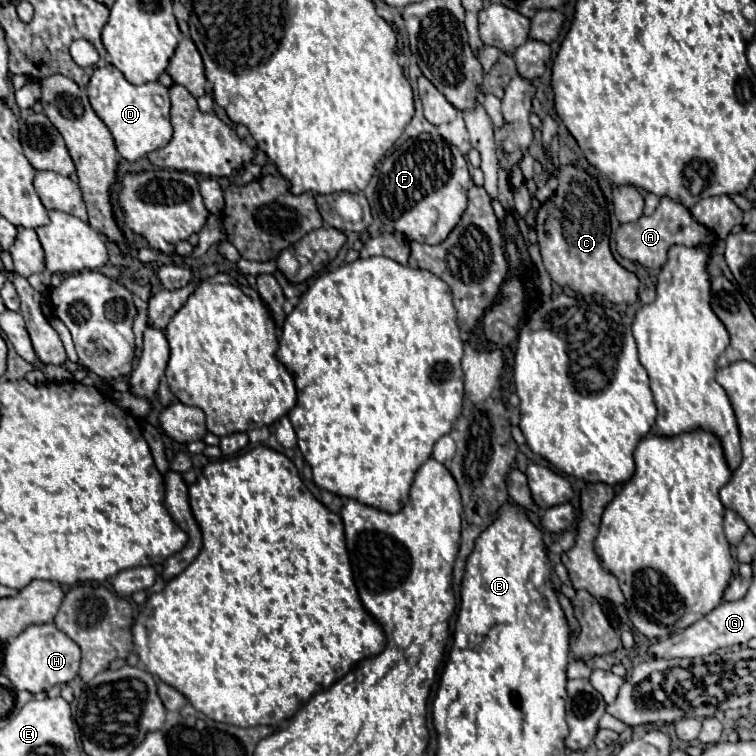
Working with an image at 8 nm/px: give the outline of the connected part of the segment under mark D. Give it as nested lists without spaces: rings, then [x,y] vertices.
[[[106,64],[96,68],[90,82],[88,82],[88,98],[98,114],[98,118],[108,126],[116,150],[124,160],[140,160],[152,150],[164,148],[172,138],[172,124],[170,124],[170,98],[168,88],[158,82],[146,82],[140,86],[130,84],[118,68]]]

